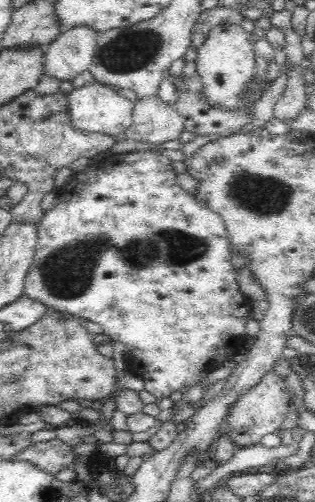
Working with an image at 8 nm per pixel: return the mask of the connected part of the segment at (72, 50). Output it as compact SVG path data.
M86 27L60 33L43 54L42 75L59 83L74 80L93 62L97 33Z

